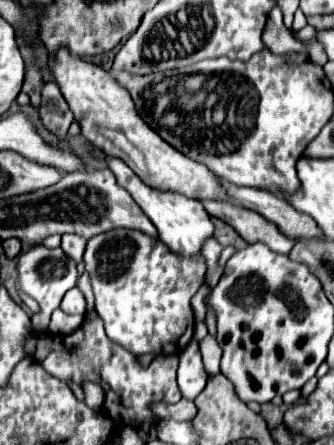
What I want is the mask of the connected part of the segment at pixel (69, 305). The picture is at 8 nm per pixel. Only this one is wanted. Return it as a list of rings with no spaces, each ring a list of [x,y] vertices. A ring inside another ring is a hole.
[[[73,287],[73,289],[63,297],[61,309],[63,309],[65,313],[85,313],[85,311],[87,311],[87,303],[85,303],[83,293],[81,293],[77,287]]]

